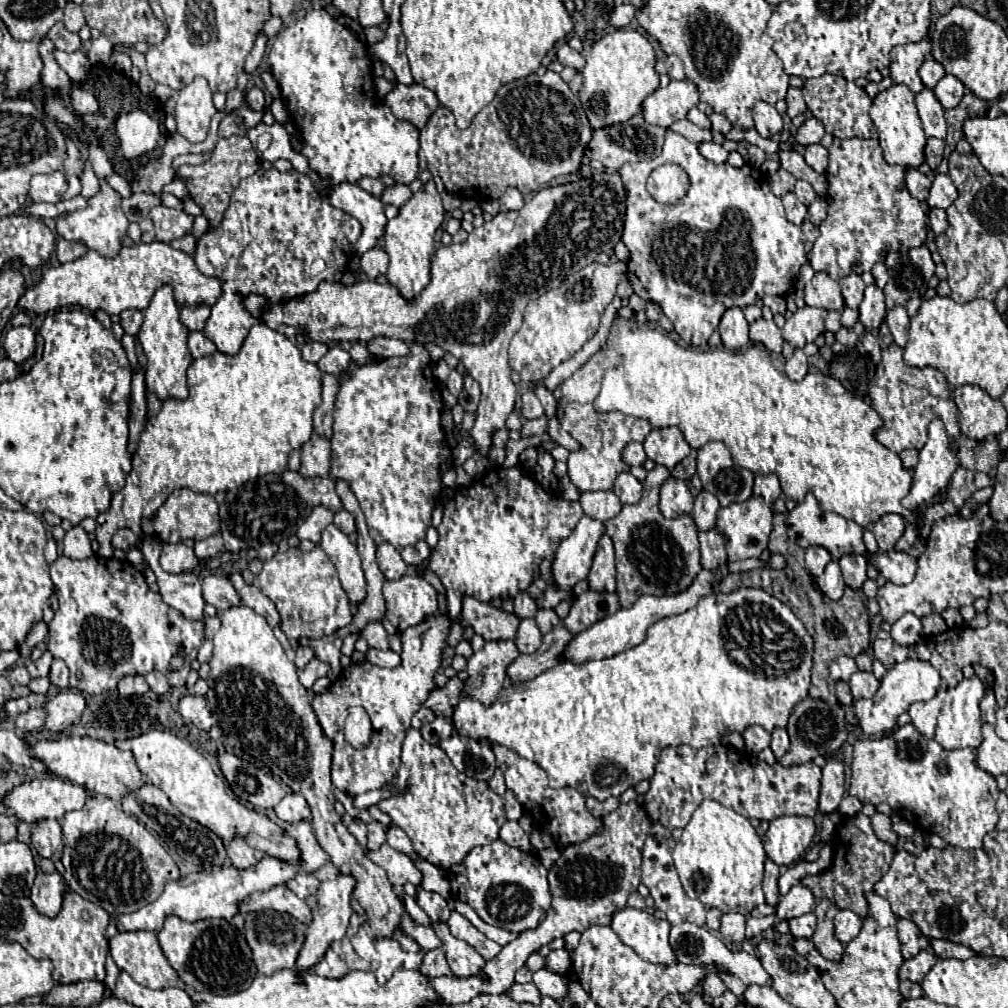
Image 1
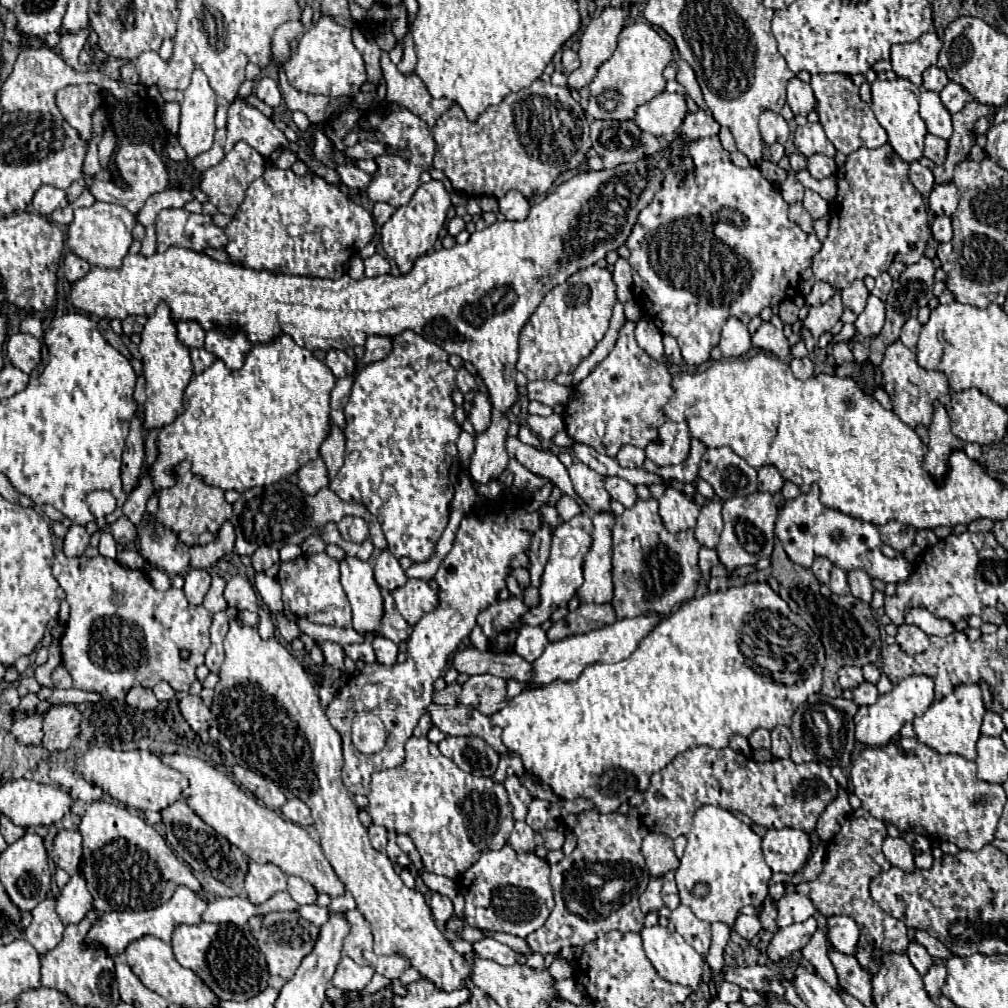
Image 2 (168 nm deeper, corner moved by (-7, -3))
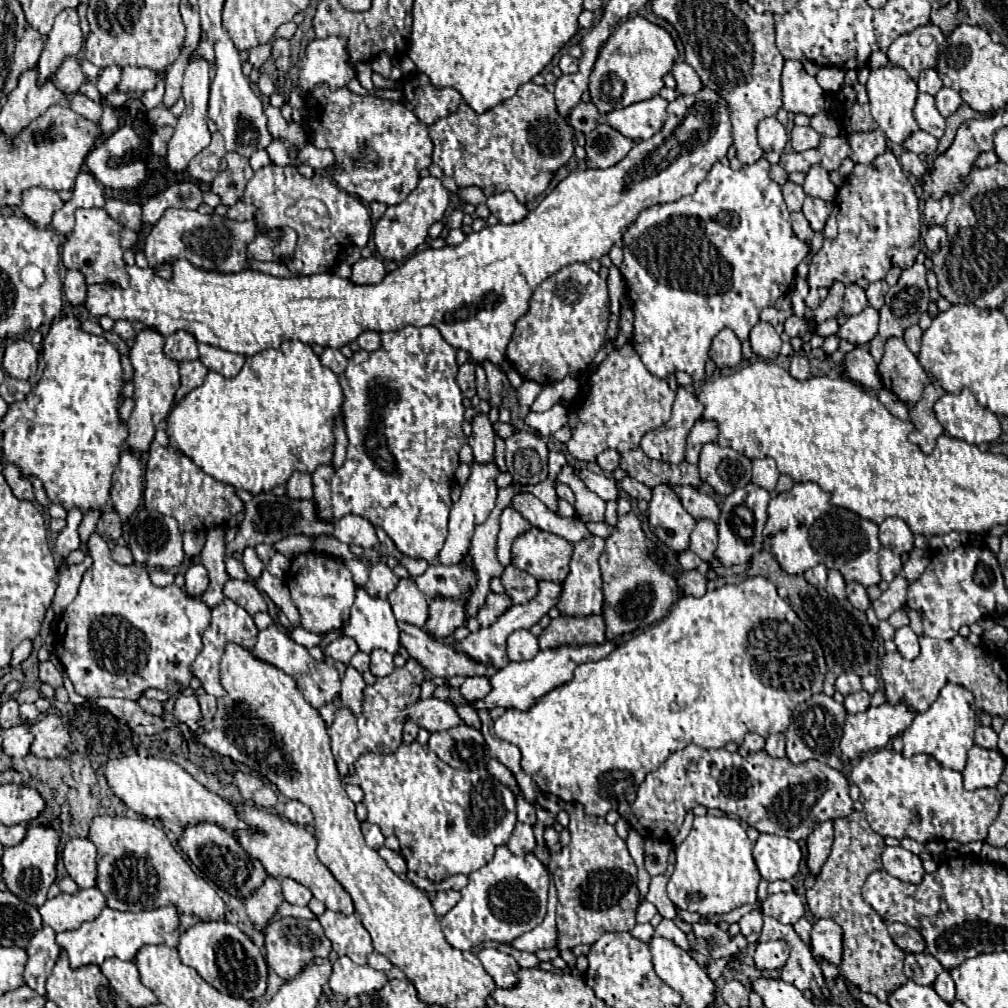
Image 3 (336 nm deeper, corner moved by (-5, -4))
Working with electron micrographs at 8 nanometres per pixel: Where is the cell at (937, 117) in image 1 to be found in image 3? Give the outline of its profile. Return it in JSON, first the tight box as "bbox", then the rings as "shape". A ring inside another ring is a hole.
{"bbox":[914,93,946,139],"shape":[[[920,93],[918,95],[916,107],[914,107],[914,117],[916,117],[916,121],[918,121],[922,131],[934,135],[936,139],[940,139],[944,135],[946,119],[936,109],[936,103],[934,103],[932,95],[928,95],[928,93]]]}

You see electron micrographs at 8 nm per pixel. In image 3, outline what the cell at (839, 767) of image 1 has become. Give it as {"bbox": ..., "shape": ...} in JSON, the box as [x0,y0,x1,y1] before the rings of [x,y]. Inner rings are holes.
{"bbox":[806,821,834,875],"shape":[[[824,821],[818,823],[816,829],[812,831],[812,835],[808,835],[806,843],[808,843],[808,867],[810,873],[818,875],[820,867],[824,865],[824,861],[830,855],[830,847],[834,841],[834,829],[832,829],[832,821]]]}

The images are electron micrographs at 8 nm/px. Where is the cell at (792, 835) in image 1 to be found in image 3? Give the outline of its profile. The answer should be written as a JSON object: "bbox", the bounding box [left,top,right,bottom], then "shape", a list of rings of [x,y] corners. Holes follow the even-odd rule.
{"bbox":[754,833,802,881],"shape":[[[762,833],[754,843],[754,859],[766,881],[792,879],[802,861],[802,849],[794,839]]]}

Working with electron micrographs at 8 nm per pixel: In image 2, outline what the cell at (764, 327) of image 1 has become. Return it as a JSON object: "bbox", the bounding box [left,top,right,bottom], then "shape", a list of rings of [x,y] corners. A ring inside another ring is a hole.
{"bbox":[752,322,790,360],"shape":[[[762,322],[762,326],[752,336],[752,346],[766,350],[780,360],[784,360],[790,354],[790,344],[786,336],[780,330],[776,330],[770,322]]]}

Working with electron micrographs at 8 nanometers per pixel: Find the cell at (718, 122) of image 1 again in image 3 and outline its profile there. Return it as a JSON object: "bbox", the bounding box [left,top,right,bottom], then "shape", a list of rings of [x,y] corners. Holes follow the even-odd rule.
{"bbox":[672,61,702,95],"shape":[[[676,61],[674,67],[672,67],[672,75],[676,79],[676,89],[682,93],[682,95],[696,95],[700,89],[702,89],[702,83],[700,83],[700,77],[696,75],[696,71],[684,63],[684,61]]]}

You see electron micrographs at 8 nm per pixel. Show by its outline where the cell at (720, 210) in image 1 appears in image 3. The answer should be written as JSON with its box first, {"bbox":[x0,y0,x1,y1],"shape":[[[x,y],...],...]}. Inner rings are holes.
{"bbox":[620,159,810,383],"shape":[[[766,159],[744,165],[740,171],[714,163],[696,193],[644,209],[636,223],[624,233],[624,261],[620,273],[634,311],[632,345],[652,375],[666,377],[668,373],[684,371],[696,383],[704,381],[708,349],[720,329],[730,327],[738,339],[744,341],[750,329],[760,321],[760,311],[774,307],[776,299],[790,291],[796,267],[810,255],[810,245],[792,231],[780,185],[768,177],[768,171],[770,163]]]}

